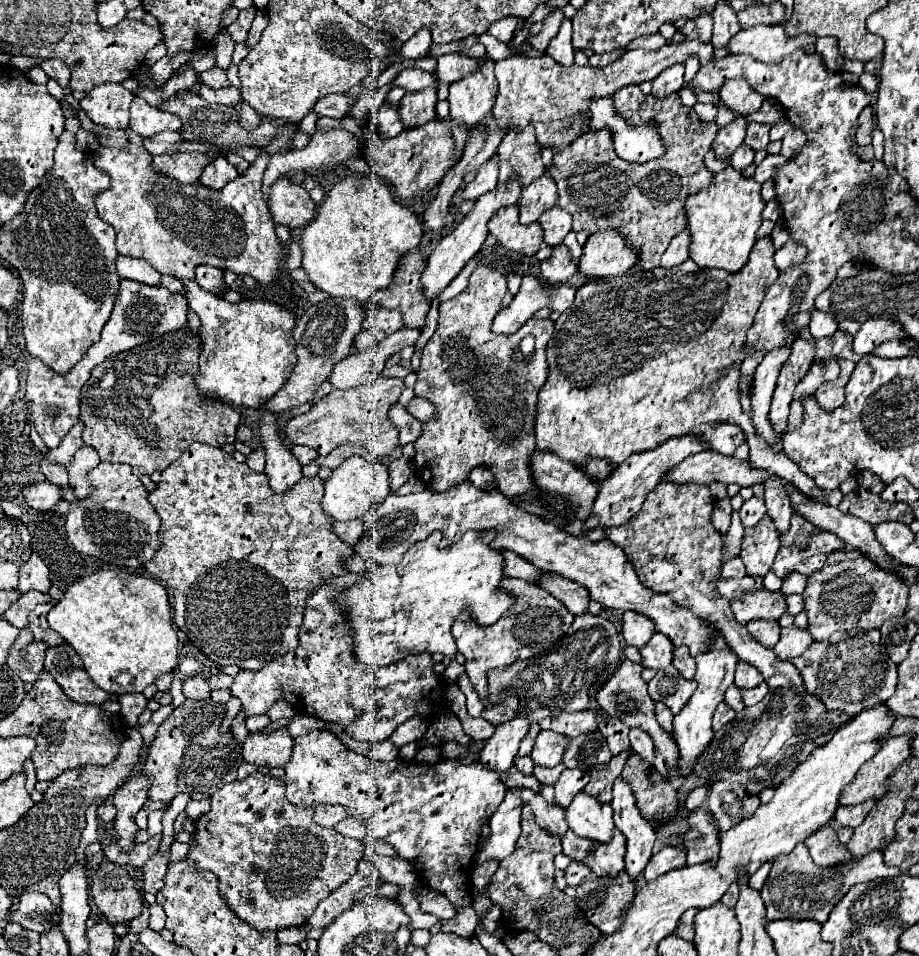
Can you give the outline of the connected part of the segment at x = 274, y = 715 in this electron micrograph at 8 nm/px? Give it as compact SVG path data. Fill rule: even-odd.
M276 702L266 714L270 716L270 720L280 720L280 718L292 718L296 710L288 702Z

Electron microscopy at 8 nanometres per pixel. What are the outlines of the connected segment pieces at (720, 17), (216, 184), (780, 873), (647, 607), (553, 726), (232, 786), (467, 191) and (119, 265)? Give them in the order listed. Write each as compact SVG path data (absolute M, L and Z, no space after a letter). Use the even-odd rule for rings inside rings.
M720 2L720 4L714 8L712 18L714 18L712 44L714 44L714 48L724 48L724 46L738 34L738 30L740 30L736 12L734 12L726 2Z
M220 156L214 162L210 162L210 166L206 166L206 170L200 176L200 182L212 190L220 190L236 176L238 176L238 170L224 156Z
M798 844L794 852L786 856L778 856L772 862L770 876L762 888L762 900L766 904L766 918L798 918L798 920L816 920L824 924L832 908L842 900L842 896L860 882L870 882L876 878L892 878L898 876L898 868L890 868L882 862L882 852L868 852L866 856L852 860L848 864L838 864L838 868L822 868L812 862L806 844Z
M466 480L446 492L424 490L420 494L406 496L388 494L376 510L370 510L364 516L364 524L366 536L354 550L366 560L380 564L398 564L398 560L402 560L402 554L412 544L426 540L434 530L442 530L442 548L458 542L468 530L492 530L496 532L498 550L512 550L544 572L554 572L582 584L590 592L590 598L600 602L604 608L634 610L638 614L644 614L654 622L656 632L668 636L674 646L688 646L692 656L708 652L714 644L716 634L710 624L696 616L690 608L676 604L668 594L658 594L646 588L638 580L638 574L634 572L634 566L630 564L622 548L618 548L610 540L590 542L586 538L574 538L568 532L560 530L556 524L546 524L544 520L538 520L538 516L522 512L522 508L512 504L498 490L484 492Z
M582 710L582 712L572 712L572 714L556 714L548 716L540 722L542 730L552 730L558 734L564 734L568 738L574 738L582 732L590 732L598 724L598 714L596 710Z
M254 772L246 780L236 780L212 794L212 808L196 820L198 844L188 854L198 870L212 870L220 880L220 894L226 904L256 930L282 930L304 926L318 902L348 882L364 854L362 840L322 828L312 820L312 808L294 806L286 800L286 784L270 774Z
M492 156L488 162L484 162L478 168L476 180L466 184L462 196L464 196L464 200L478 200L482 194L490 192L496 184L498 184L498 158Z
M120 256L116 260L116 272L120 278L136 280L148 286L160 286L160 280L162 280L162 276L146 260L140 260L140 258Z

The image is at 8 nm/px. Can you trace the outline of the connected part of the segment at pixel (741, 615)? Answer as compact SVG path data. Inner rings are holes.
M750 592L750 596L742 596L730 602L732 612L740 624L748 624L750 620L778 620L786 612L786 600L780 592Z

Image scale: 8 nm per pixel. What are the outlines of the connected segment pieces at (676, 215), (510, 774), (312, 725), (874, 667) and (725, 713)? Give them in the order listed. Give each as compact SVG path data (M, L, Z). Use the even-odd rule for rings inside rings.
M626 86L614 94L614 104L618 108L618 114L622 114L628 120L628 124L654 126L666 144L666 156L644 162L644 164L630 164L630 162L616 158L612 140L610 140L610 132L606 132L606 130L586 132L580 138L576 138L570 146L556 150L556 154L552 158L552 166L548 168L548 174L556 182L574 176L574 228L572 228L574 232L588 230L592 234L600 228L598 218L608 218L612 214L612 220L614 220L614 214L616 214L616 228L620 228L628 236L628 240L632 240L634 248L640 250L638 268L658 268L660 258L662 258L664 250L668 248L670 240L686 228L684 200L690 194L700 192L706 184L710 184L712 172L706 168L704 156L712 148L718 126L716 126L716 122L696 122L694 110L688 106L682 106L678 94L670 94L666 98L656 98L652 94L650 96L642 94L642 90L638 86Z
M512 766L510 770L506 770L506 772L502 772L502 774L500 774L500 780L502 780L508 788L518 786L518 788L530 788L530 790L534 790L534 792L540 790L540 782L538 782L532 774L530 774L530 776L520 774L514 766Z
M296 714L292 718L292 722L286 726L292 738L298 738L302 734L308 734L312 730L332 730L334 724L328 724L324 720L318 720L314 716L306 716L306 714Z
M854 628L854 630L844 632L844 634L830 636L824 642L814 642L804 654L796 656L790 662L800 670L802 678L804 678L804 684L806 684L806 690L816 694L832 710L858 714L862 710L884 704L894 694L894 688L896 688L896 664L890 660L886 648L882 646L878 630L858 630L858 628Z
M726 702L718 704L718 708L716 708L716 712L714 712L714 730L720 730L720 728L722 728L724 724L728 724L732 718L734 718L734 710L732 710Z

